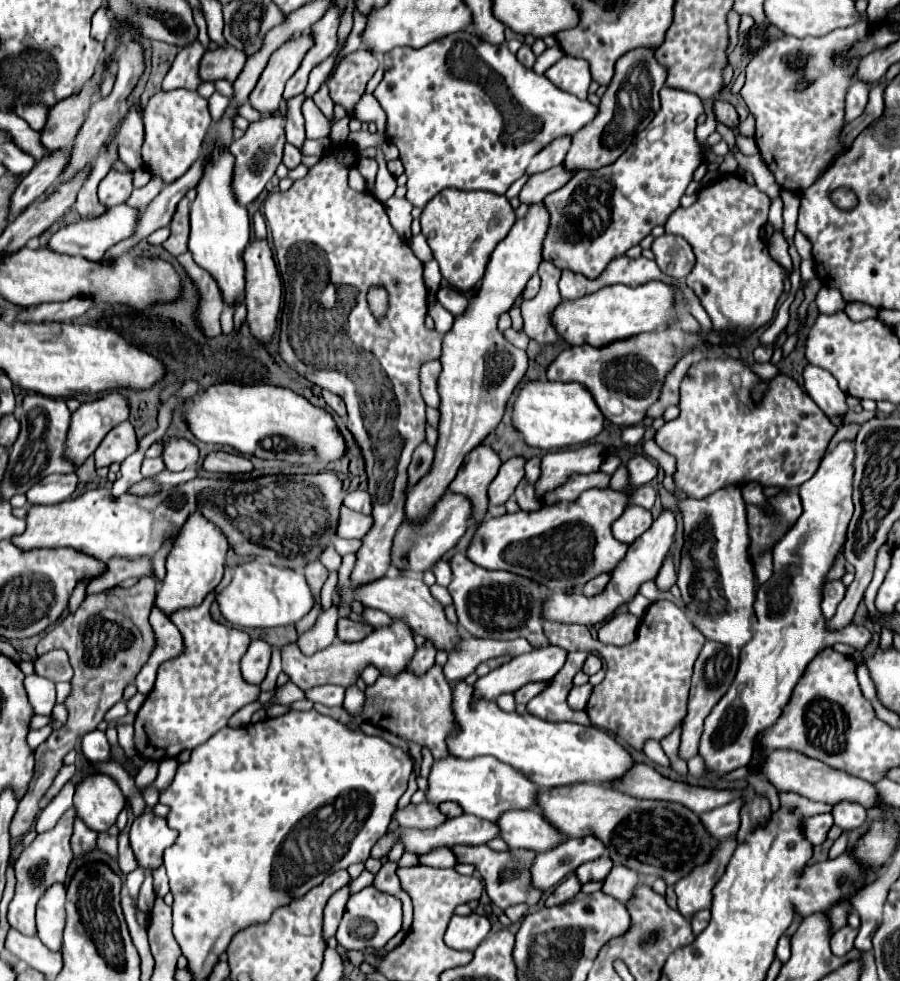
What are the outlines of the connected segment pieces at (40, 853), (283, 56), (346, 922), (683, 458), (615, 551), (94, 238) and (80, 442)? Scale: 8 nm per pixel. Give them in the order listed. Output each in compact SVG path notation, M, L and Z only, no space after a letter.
M69 808L59 820L57 824L43 832L37 834L37 838L21 852L21 856L15 862L15 874L17 874L17 886L15 886L15 896L9 904L9 912L7 912L7 922L11 924L11 928L19 930L25 936L37 936L35 930L35 906L39 902L39 898L45 894L45 890L53 884L63 884L65 876L67 876L67 868L73 860L71 854L71 834L73 834L73 820L75 820L75 810Z
M305 32L305 34L285 42L269 58L255 90L249 96L249 102L261 114L267 116L273 110L277 110L277 106L283 100L281 96L283 96L285 82L297 72L299 64L303 62L303 56L307 54L307 50L311 50L311 46L313 46L313 36L311 36L311 32Z
M367 886L349 898L345 916L337 930L337 942L347 950L379 950L401 930L401 918L401 902L397 898L383 894L373 886Z
M729 356L705 358L697 366L691 366L689 374L683 378L679 400L681 414L679 418L667 422L661 430L657 430L655 442L665 452L675 456L677 468L673 480L677 490L685 492L689 498L705 498L727 484L743 486L751 480L763 486L797 488L807 482L819 468L825 448L837 428L799 388L799 384L787 376L775 376L773 380L769 380L763 400L755 404L749 396L757 380L759 378L745 366L745 362Z
M591 488L585 490L575 502L555 502L545 504L539 510L533 512L515 512L505 514L501 518L489 518L483 522L467 550L467 556L471 562L487 568L487 570L507 570L525 578L531 578L539 582L541 586L547 586L549 590L571 590L571 588L583 588L589 580L603 572L611 572L625 556L627 544L619 542L611 534L611 522L609 519L617 519L627 507L629 492L619 492L613 488Z
M119 204L115 208L111 208L107 214L103 214L97 220L79 220L73 224L67 224L65 228L61 228L57 234L51 236L49 240L49 248L59 252L59 254L69 254L69 256L83 256L91 262L99 262L99 258L115 244L121 242L125 238L129 238L135 230L135 222L137 222L139 210L129 208L125 204Z
M111 390L111 392L107 392L105 396L101 396L97 400L83 402L73 412L73 420L71 420L71 428L69 428L69 436L67 436L67 456L75 464L81 466L81 462L85 462L85 458L97 450L97 446L101 444L105 434L111 428L115 428L117 424L125 422L127 418L129 418L129 402L119 390Z

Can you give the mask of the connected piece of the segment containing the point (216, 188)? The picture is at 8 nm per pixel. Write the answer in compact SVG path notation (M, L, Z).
M229 150L221 152L215 162L211 162L197 186L197 200L191 204L191 236L189 236L189 252L195 262L207 270L221 294L225 304L237 306L245 294L245 264L243 250L249 242L249 214L243 206L237 204L231 190L231 172L233 172L233 156Z

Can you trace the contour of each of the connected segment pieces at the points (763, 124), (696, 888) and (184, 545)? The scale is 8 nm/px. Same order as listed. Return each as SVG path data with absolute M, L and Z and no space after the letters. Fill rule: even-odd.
M861 20L855 26L833 30L821 38L811 36L801 40L783 36L755 52L747 64L747 82L739 94L757 118L755 142L781 188L801 194L819 178L821 170L839 150L839 136L845 126L843 100L859 60L841 68L833 66L831 60L835 52L845 52L855 40L861 40L867 34L867 26L867 20ZM801 76L809 76L813 82L797 92L793 88Z
M727 838L723 840L723 846L715 850L715 858L707 862L707 866L699 866L699 870L691 870L687 878L681 878L675 884L675 894L677 894L677 904L679 912L685 918L691 918L695 912L711 908L711 890L715 882L719 880L719 874L725 872L725 866L737 848L737 838Z
M191 514L191 518L187 518L179 536L175 538L175 546L171 554L167 556L167 576L163 580L163 588L157 592L155 604L167 616L179 608L199 606L203 598L221 582L227 550L229 544L227 538L223 538L219 526L203 518L203 514Z

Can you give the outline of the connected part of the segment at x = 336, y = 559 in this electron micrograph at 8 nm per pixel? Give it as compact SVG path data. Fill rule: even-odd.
M329 544L327 550L323 550L323 554L319 556L319 560L327 566L327 570L337 570L341 566L341 556L335 552L333 544Z

